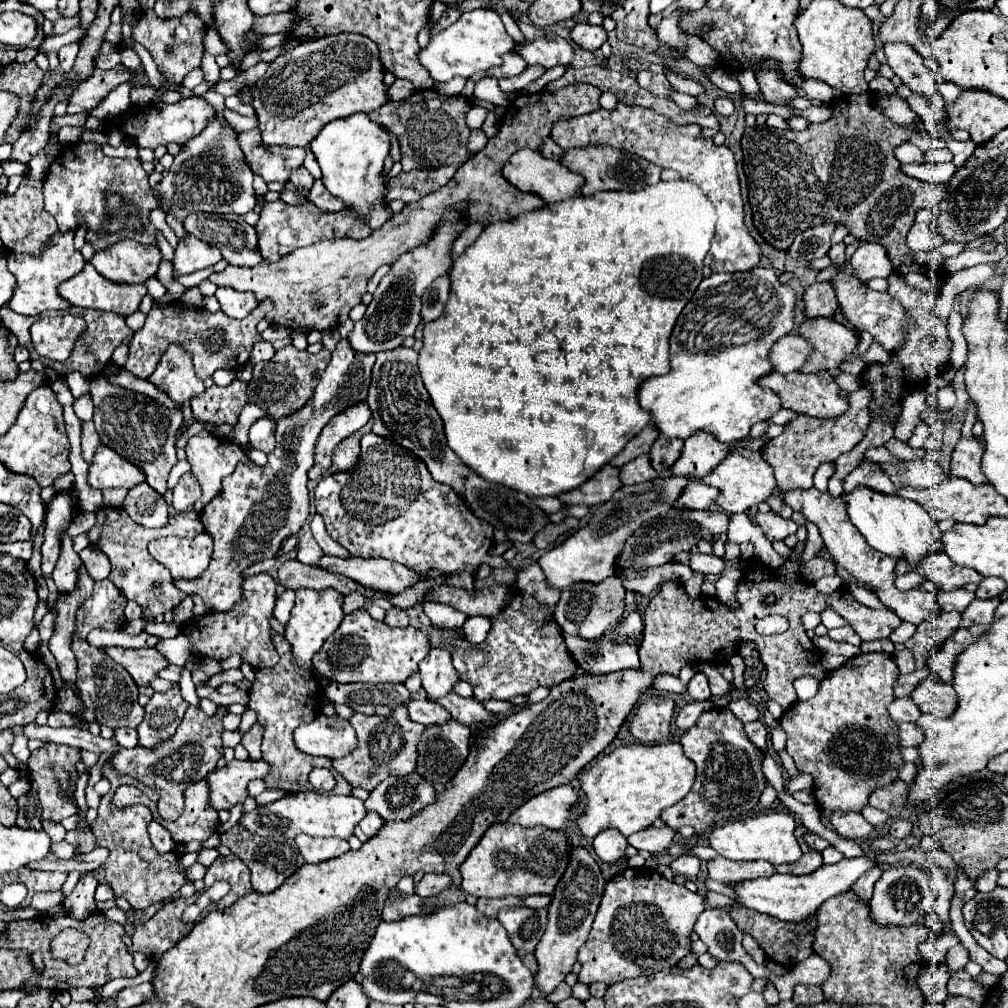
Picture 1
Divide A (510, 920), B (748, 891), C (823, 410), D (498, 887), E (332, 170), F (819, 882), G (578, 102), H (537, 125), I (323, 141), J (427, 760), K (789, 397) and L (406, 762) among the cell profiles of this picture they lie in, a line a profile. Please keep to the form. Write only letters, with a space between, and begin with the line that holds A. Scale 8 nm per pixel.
A
B F
C K
D
E I
G H
J
L

